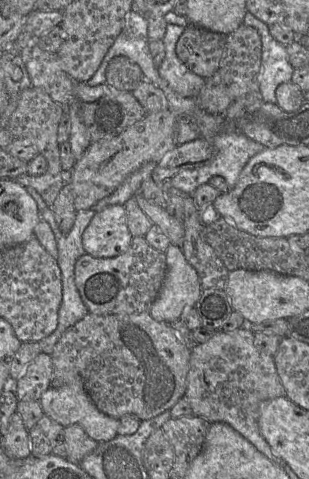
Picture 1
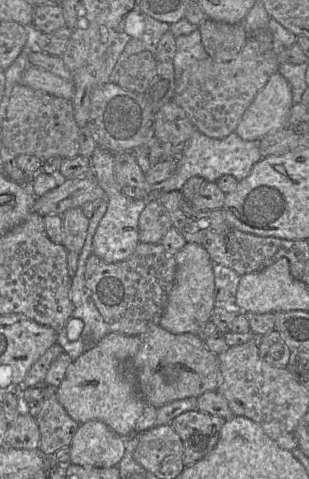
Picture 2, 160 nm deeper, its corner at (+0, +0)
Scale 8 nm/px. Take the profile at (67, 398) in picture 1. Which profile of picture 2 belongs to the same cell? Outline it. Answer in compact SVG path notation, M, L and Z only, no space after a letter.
M109 333L96 346L83 353L70 364L65 378L55 391L58 401L73 420L79 424L93 420L101 421L122 437L128 437L134 432L135 423L147 405L138 392L132 367L133 359L140 345L140 336Z

